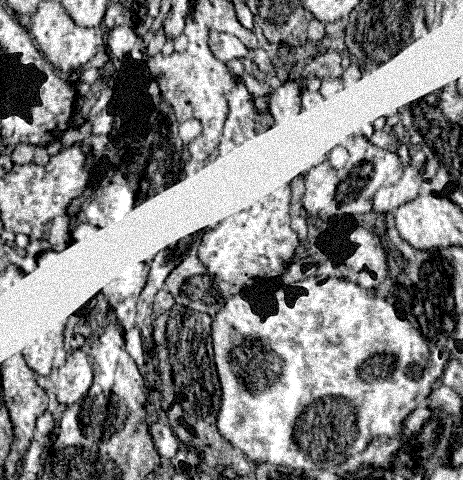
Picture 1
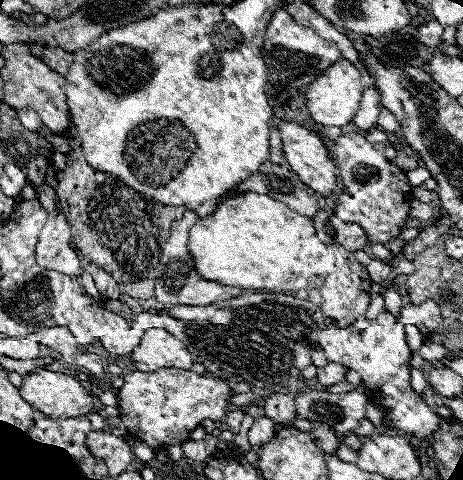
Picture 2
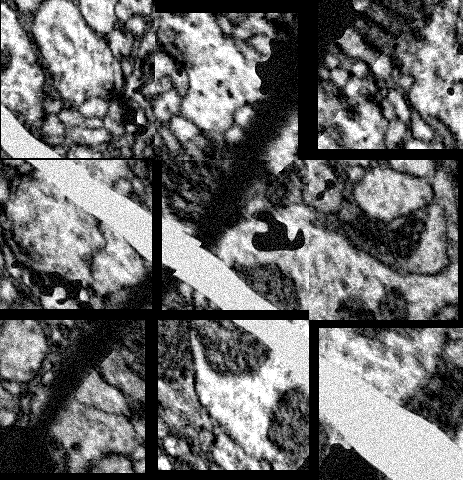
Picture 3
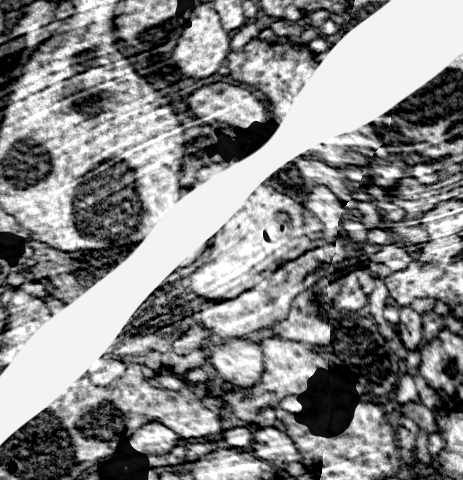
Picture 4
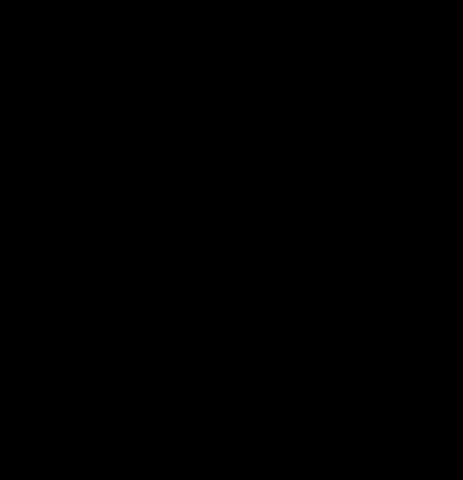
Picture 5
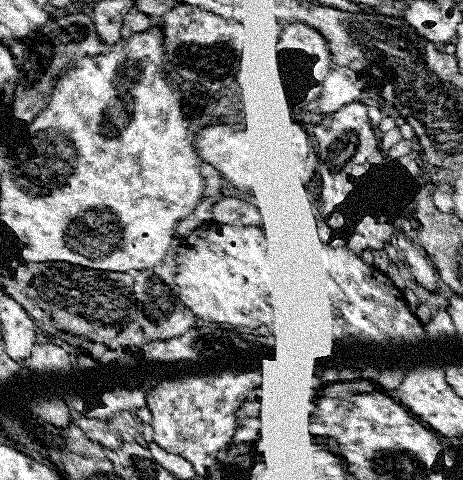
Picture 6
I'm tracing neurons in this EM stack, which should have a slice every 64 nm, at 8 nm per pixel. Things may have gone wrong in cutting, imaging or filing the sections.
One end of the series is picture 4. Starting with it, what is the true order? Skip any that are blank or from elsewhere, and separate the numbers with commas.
4, 3, 2, 6, 1

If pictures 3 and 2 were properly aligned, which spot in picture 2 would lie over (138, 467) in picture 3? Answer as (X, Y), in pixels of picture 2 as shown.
(10, 188)

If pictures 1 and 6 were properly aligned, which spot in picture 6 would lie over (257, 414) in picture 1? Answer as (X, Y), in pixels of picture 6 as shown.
(51, 227)

